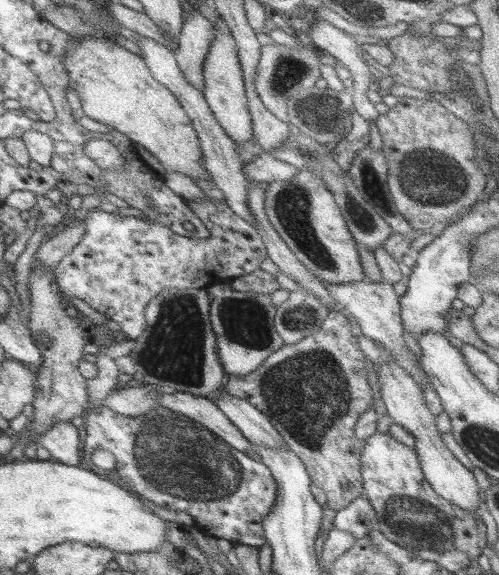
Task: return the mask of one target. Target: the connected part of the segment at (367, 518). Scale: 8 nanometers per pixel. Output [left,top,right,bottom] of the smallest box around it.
[331,496,377,539]

